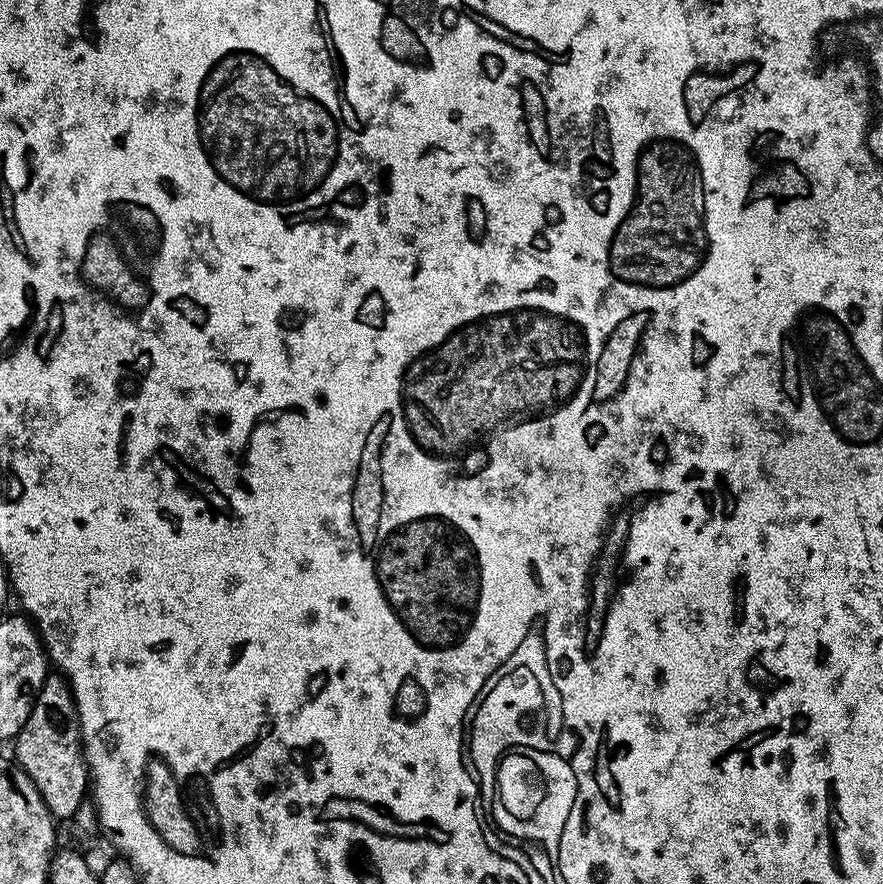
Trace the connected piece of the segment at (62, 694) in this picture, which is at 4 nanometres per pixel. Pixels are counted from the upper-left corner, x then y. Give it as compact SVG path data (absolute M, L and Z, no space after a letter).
M52 674L45 680L30 710L30 718L26 718L26 726L16 735L14 747L15 763L34 782L50 814L57 821L71 821L86 802L90 769L84 761L84 743L80 741L80 719L72 701L72 689L63 675Z

